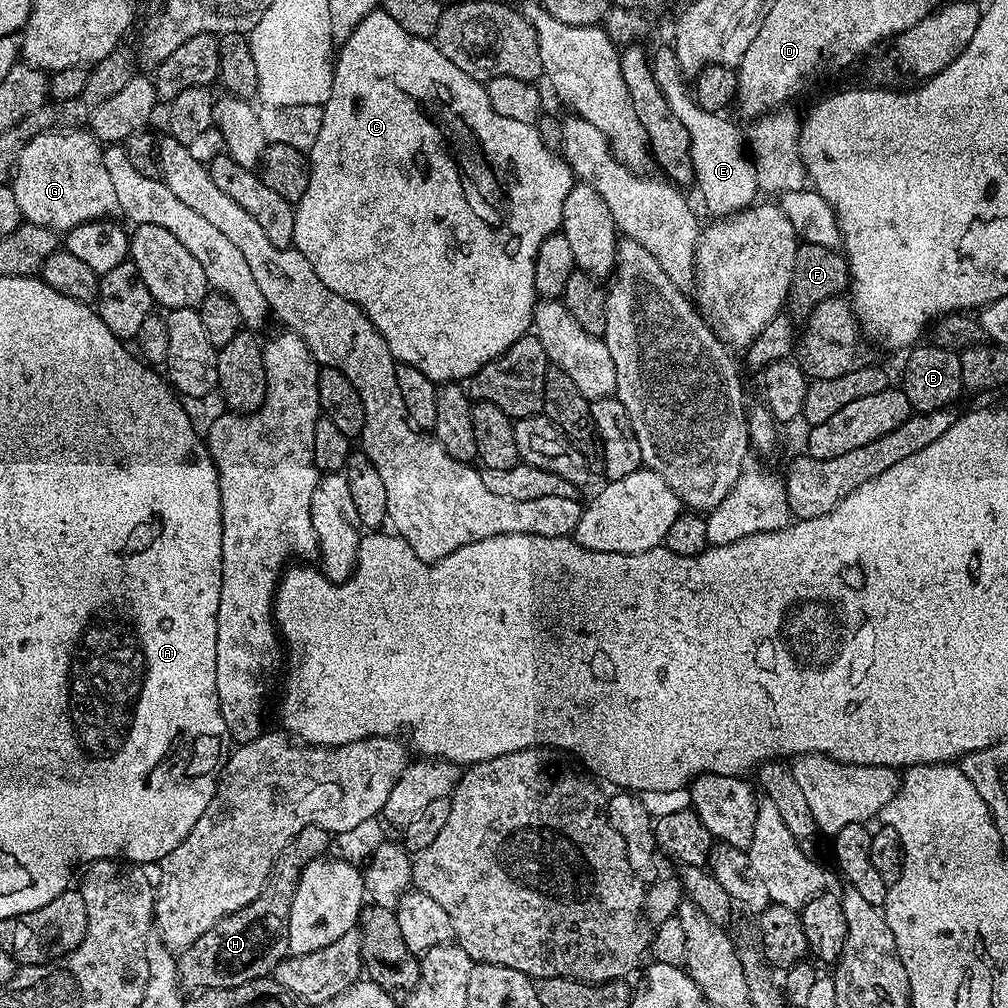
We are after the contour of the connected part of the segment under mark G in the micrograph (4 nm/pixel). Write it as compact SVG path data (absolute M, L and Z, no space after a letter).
M57 130L36 136L20 151L10 187L21 217L57 234L67 234L74 226L91 220L115 217L118 212L118 197L106 171L104 148L88 130Z

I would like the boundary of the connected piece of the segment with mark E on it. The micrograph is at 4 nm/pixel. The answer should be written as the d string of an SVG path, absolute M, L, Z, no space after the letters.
M673 47L653 51L651 60L654 80L662 90L670 110L690 135L691 164L694 166L693 181L698 186L702 200L714 218L723 218L743 211L755 201L760 187L757 182L755 161L749 154L746 140L739 128L719 112L710 112L698 106L686 78L678 66L677 54Z

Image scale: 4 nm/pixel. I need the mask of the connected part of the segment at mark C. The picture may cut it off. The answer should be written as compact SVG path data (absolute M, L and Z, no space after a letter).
M377 10L366 18L362 18L362 22L358 22L358 26L350 34L350 38L346 38L339 45L334 56L330 98L322 107L324 109L322 128L312 148L306 152L308 158L306 194L302 194L302 198L294 206L296 213L294 214L294 238L292 243L296 251L304 255L306 262L310 262L310 266L314 266L314 274L318 274L318 278L322 278L322 286L326 286L330 290L334 290L334 294L354 302L368 315L372 327L378 330L378 334L382 334L390 354L397 362L409 364L418 370L422 370L422 374L426 374L426 378L437 382L467 381L478 369L486 366L486 362L490 362L494 358L501 356L506 350L510 350L510 346L514 346L514 342L518 342L518 338L529 335L530 329L533 327L533 316L538 303L536 287L534 286L534 262L538 254L538 246L542 246L544 239L548 236L557 235L561 231L564 222L562 205L566 202L566 194L570 194L574 183L572 167L568 165L560 152L552 152L544 145L535 124L518 122L498 114L498 110L494 110L494 106L490 106L490 98L486 94L484 84L481 81L475 80L470 74L466 74L466 70L458 70L458 66L454 66L454 62L450 62L450 58L446 58L446 54L442 54L442 50L438 50L431 39L406 34L406 30L402 30L402 26L398 26L398 22L394 22L394 18L390 18L390 14L386 14L383 10Z

